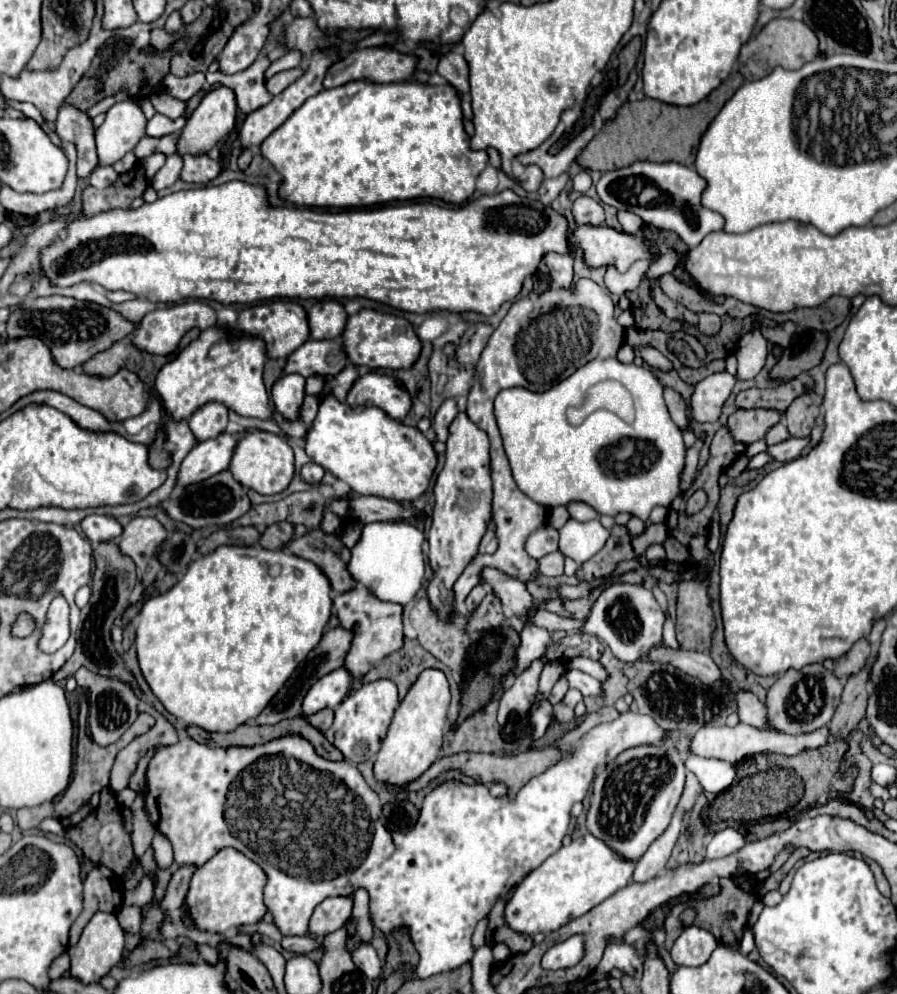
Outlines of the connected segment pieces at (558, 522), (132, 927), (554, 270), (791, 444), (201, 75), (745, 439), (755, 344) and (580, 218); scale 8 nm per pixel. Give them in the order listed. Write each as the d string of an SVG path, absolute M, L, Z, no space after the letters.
M557 506L557 508L549 514L547 524L559 530L559 528L563 528L563 526L565 526L565 522L567 522L567 520L569 520L569 512L567 512L567 508L565 508L565 506Z
M123 906L119 910L119 924L125 932L137 932L141 926L141 910L137 906Z
M547 254L545 264L549 266L549 274L553 284L559 288L569 288L573 280L573 256L571 254Z
M787 438L779 444L767 446L767 452L777 462L791 462L801 454L801 450L807 446L807 442L809 442L809 438Z
M195 72L195 74L189 74L185 78L167 74L167 80L163 80L163 84L165 84L165 90L169 88L169 94L173 98L177 98L177 100L189 100L205 84L205 72Z
M737 410L729 416L727 428L731 430L735 442L753 444L761 440L767 430L781 420L781 414L775 410Z
M751 330L743 334L737 342L737 380L749 380L755 378L767 358L767 340L761 336L759 330Z
M583 194L573 202L573 216L577 224L587 224L587 222L595 222L593 216L605 216L605 212L601 202Z

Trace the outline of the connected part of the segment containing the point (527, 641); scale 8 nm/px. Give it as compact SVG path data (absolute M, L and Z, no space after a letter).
M525 624L523 632L521 632L521 644L519 644L517 656L515 656L513 676L519 676L521 672L525 672L533 660L543 658L547 644L549 644L549 632L547 630L537 628L535 624Z

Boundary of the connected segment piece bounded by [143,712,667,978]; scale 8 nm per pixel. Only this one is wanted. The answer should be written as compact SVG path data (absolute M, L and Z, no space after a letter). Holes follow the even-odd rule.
M623 712L615 722L595 726L571 746L571 756L531 778L513 802L507 798L493 798L489 788L481 782L465 784L451 778L423 798L414 828L408 832L391 831L391 834L385 828L381 802L357 766L349 760L333 762L323 758L313 744L299 734L287 734L249 748L211 748L191 738L183 738L173 746L159 746L147 768L143 800L149 822L173 844L175 862L179 866L201 866L221 848L235 848L249 860L257 862L267 874L263 890L265 906L273 914L273 924L283 936L307 934L311 914L325 898L351 896L355 890L365 888L369 892L373 926L383 934L407 928L411 942L421 956L417 976L429 978L469 962L475 954L471 944L475 924L487 916L495 902L517 882L561 848L561 840L569 830L571 806L585 798L595 768L615 760L615 756L627 748L665 742L665 732L649 716ZM281 756L297 760L289 774L283 772L283 778L277 772L279 764L283 764ZM345 780L351 780L351 790Z

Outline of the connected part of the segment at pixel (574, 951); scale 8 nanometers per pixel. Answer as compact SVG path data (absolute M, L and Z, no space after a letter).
M571 936L569 940L550 947L542 957L541 965L546 970L575 966L583 956L583 938Z

